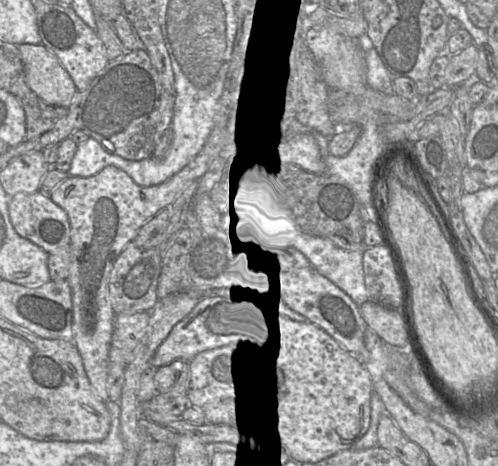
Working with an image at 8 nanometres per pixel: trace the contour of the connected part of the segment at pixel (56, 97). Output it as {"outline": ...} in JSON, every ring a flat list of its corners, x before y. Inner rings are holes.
{"outline":[[43,44,17,47,29,88,49,105,68,107,77,88,57,56]]}

